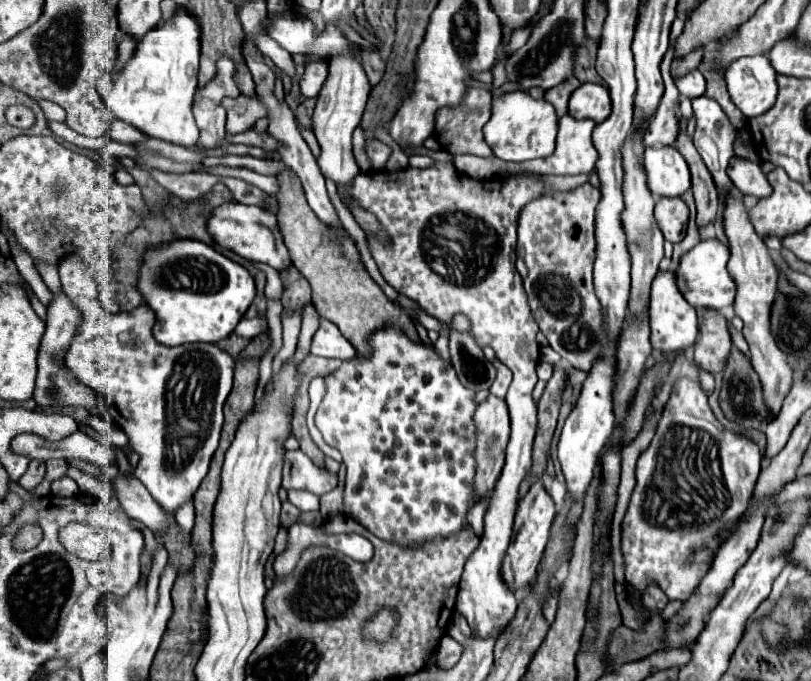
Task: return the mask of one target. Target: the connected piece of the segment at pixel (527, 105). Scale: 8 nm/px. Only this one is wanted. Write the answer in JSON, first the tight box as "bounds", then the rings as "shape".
{"bounds":[484,91,558,163],"shape":[[[512,91],[492,101],[492,117],[484,125],[484,139],[492,147],[494,155],[504,161],[524,163],[538,157],[550,157],[554,153],[556,133],[558,133],[558,115],[556,109],[544,99],[536,101],[528,93]]]}

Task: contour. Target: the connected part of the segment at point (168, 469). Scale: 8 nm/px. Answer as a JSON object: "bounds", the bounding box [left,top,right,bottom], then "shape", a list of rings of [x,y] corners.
{"bounds":[60,255,234,519],"shape":[[[70,255],[60,263],[60,281],[62,289],[70,293],[68,297],[72,297],[76,307],[82,311],[80,333],[68,351],[68,367],[80,381],[86,381],[86,385],[98,389],[106,397],[112,421],[128,435],[128,445],[140,455],[134,475],[146,485],[166,517],[174,519],[176,511],[184,503],[192,501],[218,447],[224,421],[222,407],[232,389],[234,359],[212,343],[188,343],[180,347],[166,347],[158,343],[152,335],[156,313],[148,309],[148,305],[140,305],[130,313],[108,313],[100,305],[98,283],[92,267],[82,263],[76,255]]]}

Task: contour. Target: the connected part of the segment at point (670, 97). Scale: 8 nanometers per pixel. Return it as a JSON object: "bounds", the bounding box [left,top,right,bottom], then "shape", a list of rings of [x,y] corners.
{"bounds":[644,73,680,147],"shape":[[[666,73],[664,77],[664,97],[660,101],[660,109],[656,111],[656,117],[652,125],[648,125],[644,133],[644,145],[650,147],[664,147],[672,145],[680,133],[680,119],[678,119],[678,103],[680,103],[680,91],[674,85],[674,79]]]}

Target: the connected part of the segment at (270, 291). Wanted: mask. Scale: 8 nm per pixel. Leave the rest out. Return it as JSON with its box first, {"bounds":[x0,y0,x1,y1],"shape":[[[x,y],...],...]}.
{"bounds":[253,263,283,301],"shape":[[[255,263],[253,265],[266,273],[267,280],[265,286],[265,295],[270,300],[280,301],[283,292],[282,281],[278,271],[263,263]]]}

